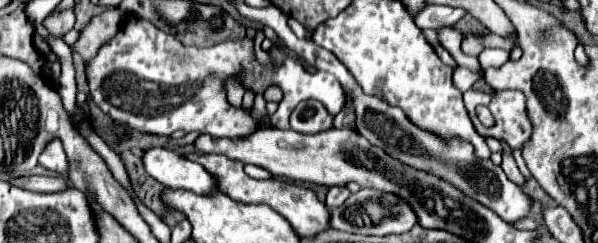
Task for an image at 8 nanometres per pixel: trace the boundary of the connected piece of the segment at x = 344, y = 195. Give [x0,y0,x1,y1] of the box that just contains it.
[326,187,350,207]

